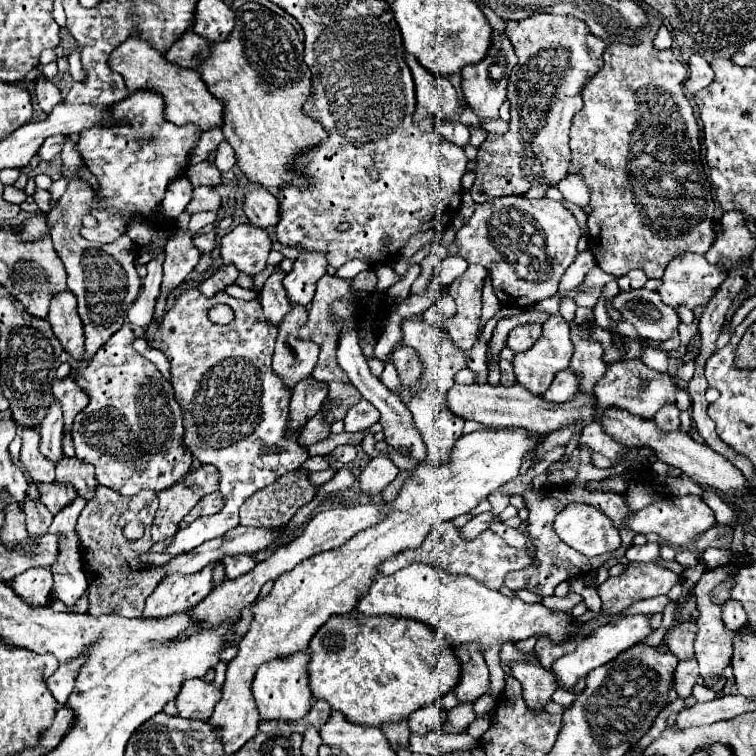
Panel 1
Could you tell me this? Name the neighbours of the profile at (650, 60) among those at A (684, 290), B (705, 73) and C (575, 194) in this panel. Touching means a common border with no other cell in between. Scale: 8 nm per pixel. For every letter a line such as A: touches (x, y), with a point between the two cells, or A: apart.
A: touches (679, 255)
B: touches (685, 79)
C: touches (584, 184)

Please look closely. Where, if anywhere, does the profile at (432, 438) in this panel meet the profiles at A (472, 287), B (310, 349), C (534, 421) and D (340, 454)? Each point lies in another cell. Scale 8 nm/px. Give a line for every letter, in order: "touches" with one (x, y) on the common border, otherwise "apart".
A: touches (455, 343)
B: apart
C: touches (449, 408)
D: apart

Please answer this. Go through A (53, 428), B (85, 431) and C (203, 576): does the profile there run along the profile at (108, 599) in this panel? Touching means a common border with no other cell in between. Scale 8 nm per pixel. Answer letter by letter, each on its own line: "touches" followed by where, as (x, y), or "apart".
A: apart
B: touches (123, 494)
C: touches (149, 594)

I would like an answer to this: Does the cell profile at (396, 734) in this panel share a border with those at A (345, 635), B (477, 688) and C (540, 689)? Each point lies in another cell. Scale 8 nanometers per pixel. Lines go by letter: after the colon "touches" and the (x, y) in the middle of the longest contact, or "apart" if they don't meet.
A: touches (392, 722)
B: apart
C: apart

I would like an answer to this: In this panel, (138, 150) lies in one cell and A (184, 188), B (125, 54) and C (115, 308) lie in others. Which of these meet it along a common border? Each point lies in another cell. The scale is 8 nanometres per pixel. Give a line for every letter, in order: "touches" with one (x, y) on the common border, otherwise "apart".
A: touches (165, 191)
B: touches (164, 107)
C: touches (96, 241)

